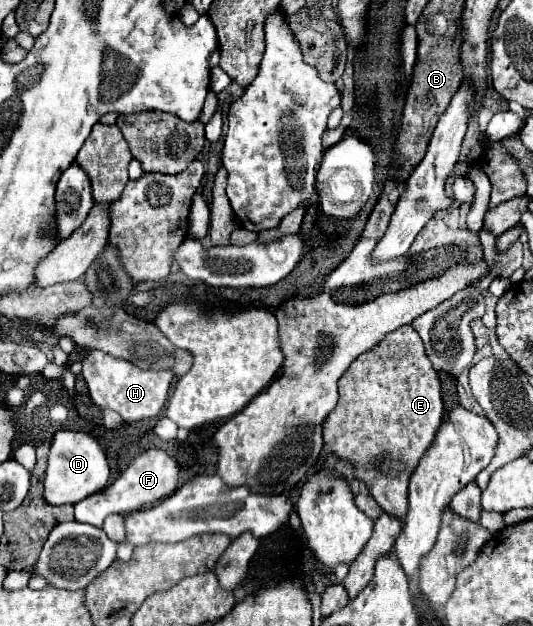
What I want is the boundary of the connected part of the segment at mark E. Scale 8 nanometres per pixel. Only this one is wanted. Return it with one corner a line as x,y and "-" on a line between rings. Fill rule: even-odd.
408,324
392,334
386,334
372,350
360,354
338,382
340,402
324,422
324,452
330,452
354,466
354,476
362,480
380,508
396,518
404,518
408,510
408,480
418,460
436,436
442,422
442,386
438,372
424,354
424,344
418,332

